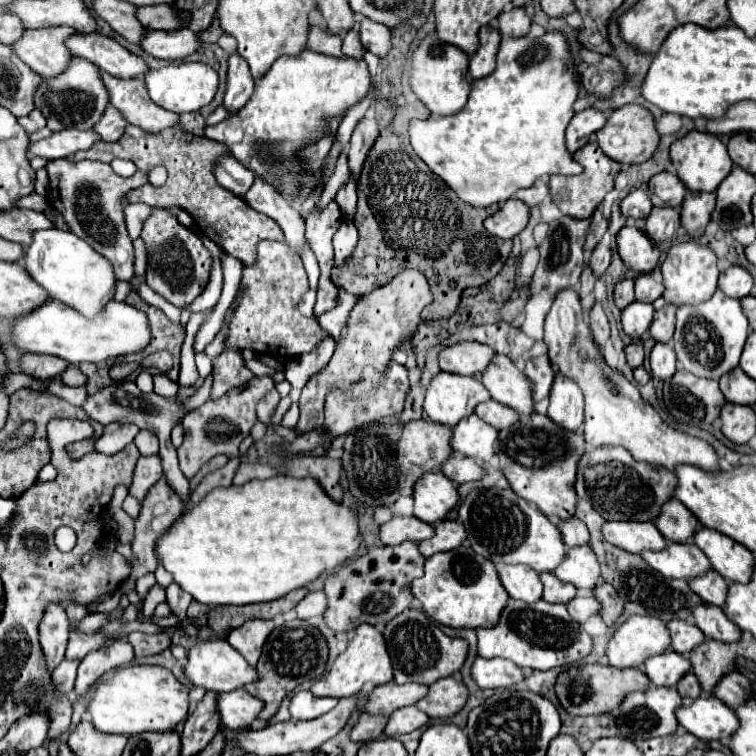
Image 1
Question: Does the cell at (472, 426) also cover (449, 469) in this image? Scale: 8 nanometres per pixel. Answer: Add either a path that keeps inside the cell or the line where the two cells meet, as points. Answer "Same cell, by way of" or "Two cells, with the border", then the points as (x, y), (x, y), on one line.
Two cells, with the border (454, 454), (464, 455), (468, 458), (473, 458), (475, 459), (475, 461), (479, 461), (486, 465)

